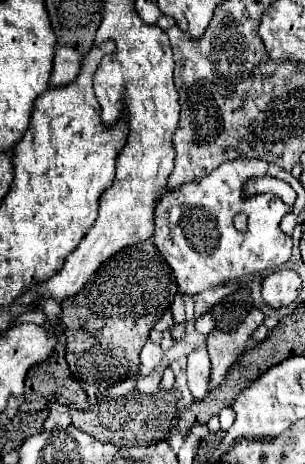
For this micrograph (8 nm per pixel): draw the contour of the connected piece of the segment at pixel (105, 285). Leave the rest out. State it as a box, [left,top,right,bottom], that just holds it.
[62,245,176,397]

